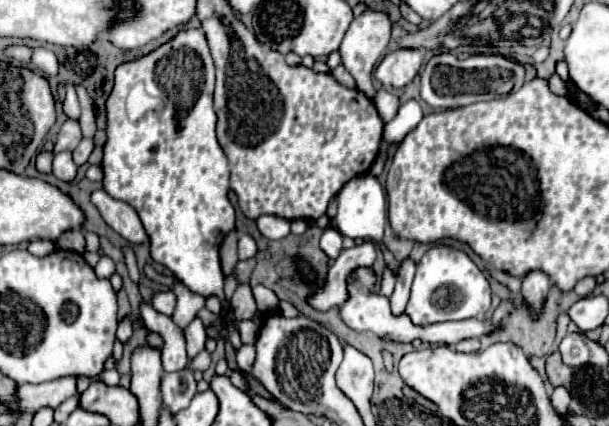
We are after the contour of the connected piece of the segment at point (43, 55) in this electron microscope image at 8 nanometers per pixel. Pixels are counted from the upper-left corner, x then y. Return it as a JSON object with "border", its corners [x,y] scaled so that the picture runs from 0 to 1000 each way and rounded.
{"border":[[[57,113],[51,146],[57,150],[61,164],[67,164],[67,169],[77,174],[77,178],[94,174],[94,155],[97,155],[94,131],[90,131],[84,117],[77,117],[77,113]]]}

